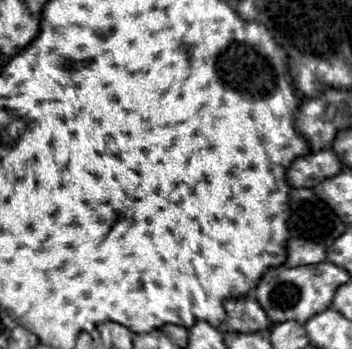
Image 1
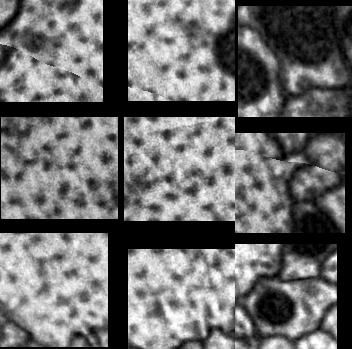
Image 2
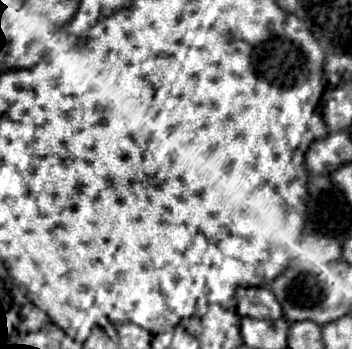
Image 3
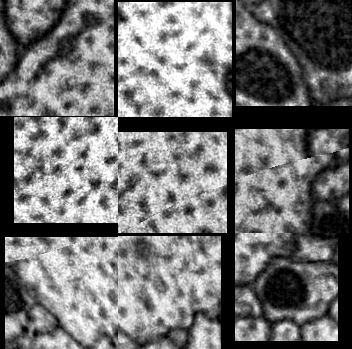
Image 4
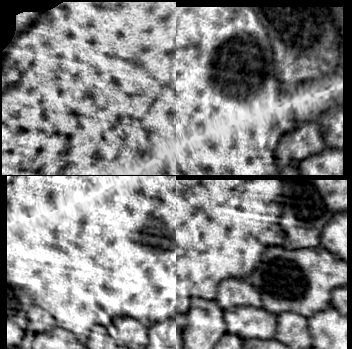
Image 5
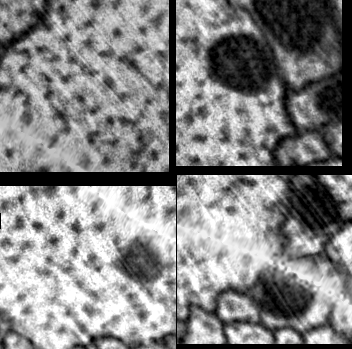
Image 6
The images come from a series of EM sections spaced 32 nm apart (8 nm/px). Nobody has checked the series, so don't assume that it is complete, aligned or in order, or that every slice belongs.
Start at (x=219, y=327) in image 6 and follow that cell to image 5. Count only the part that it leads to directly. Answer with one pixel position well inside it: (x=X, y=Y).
(x=206, y=326)

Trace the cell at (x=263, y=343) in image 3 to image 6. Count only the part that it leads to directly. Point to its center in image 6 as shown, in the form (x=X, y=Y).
(x=246, y=338)

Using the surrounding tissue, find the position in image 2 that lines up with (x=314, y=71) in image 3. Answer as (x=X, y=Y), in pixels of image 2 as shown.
(x=273, y=82)

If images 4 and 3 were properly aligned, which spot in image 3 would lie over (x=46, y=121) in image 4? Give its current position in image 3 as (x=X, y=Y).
(x=54, y=111)

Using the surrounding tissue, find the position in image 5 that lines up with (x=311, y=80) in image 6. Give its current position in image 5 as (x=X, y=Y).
(x=305, y=79)

